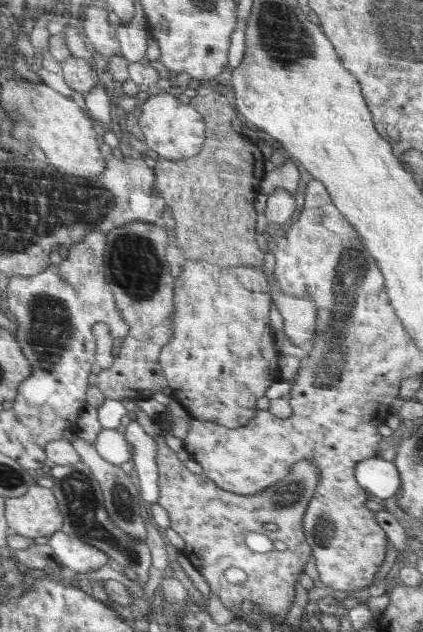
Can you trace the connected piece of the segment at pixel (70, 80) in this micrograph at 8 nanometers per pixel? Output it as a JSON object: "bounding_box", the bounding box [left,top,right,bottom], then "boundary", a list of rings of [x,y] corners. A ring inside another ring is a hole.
{"bounding_box":[60,55,100,99],"boundary":[[[75,55],[68,56],[61,62],[60,74],[64,76],[66,84],[79,99],[88,95],[88,92],[94,90],[96,84],[100,83],[91,64],[88,60],[80,59]]]}

